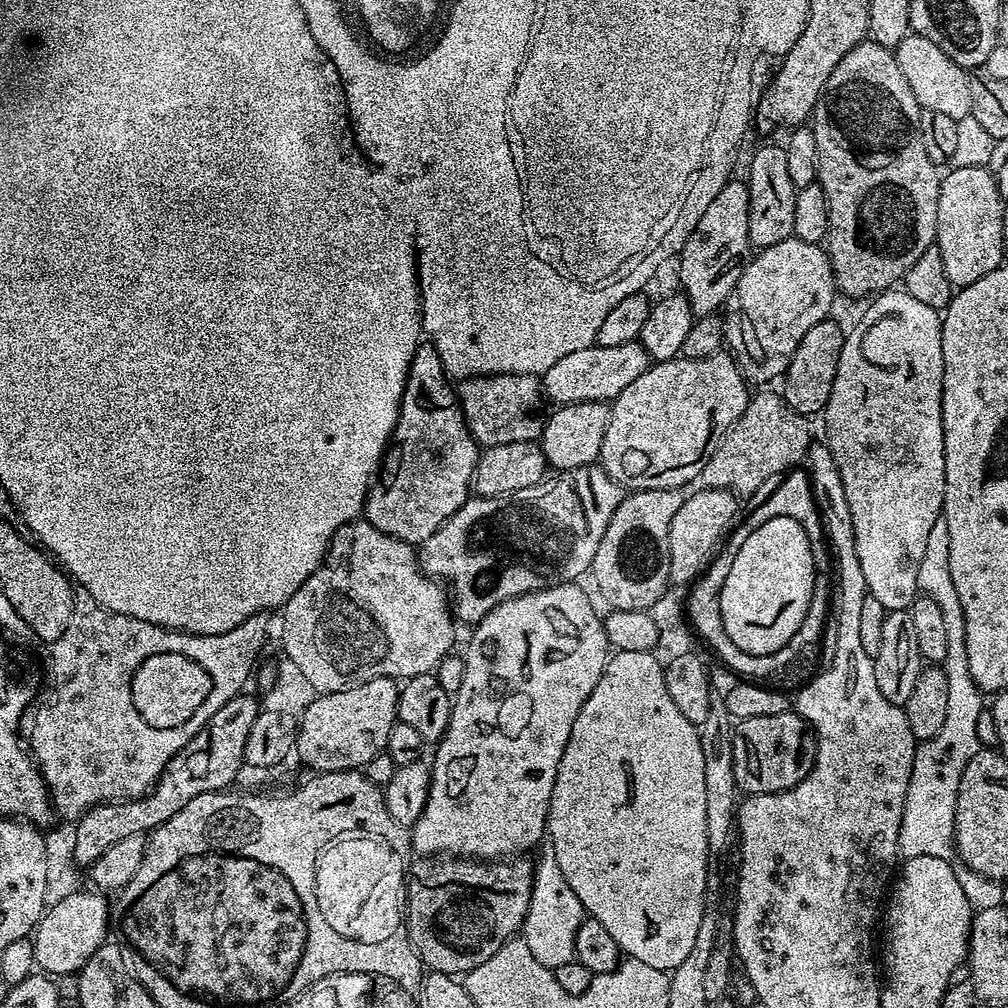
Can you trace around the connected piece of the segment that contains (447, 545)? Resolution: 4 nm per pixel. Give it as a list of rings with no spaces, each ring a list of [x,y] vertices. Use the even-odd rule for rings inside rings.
[[[596,462],[584,468],[561,471],[554,476],[556,477],[553,478],[552,476],[545,479],[541,484],[530,486],[529,489],[518,490],[516,493],[510,493],[506,496],[486,497],[477,494],[473,495],[433,536],[424,541],[418,554],[419,559],[429,573],[435,574],[437,577],[445,576],[452,583],[452,588],[450,587],[450,607],[455,619],[461,625],[475,626],[479,624],[482,618],[486,618],[486,614],[490,614],[490,610],[494,610],[494,606],[498,606],[510,598],[521,596],[524,592],[537,592],[538,589],[546,588],[550,584],[567,584],[579,581],[581,579],[579,576],[583,572],[585,575],[591,569],[592,559],[598,550],[598,542],[602,542],[602,534],[606,534],[606,526],[610,526],[610,518],[614,514],[614,510],[618,510],[618,506],[623,502],[626,495],[625,489],[617,480],[609,478],[599,463]]]

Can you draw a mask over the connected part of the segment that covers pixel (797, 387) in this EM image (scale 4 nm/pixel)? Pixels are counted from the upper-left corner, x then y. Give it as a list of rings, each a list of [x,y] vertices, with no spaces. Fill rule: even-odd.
[[[829,318],[818,322],[818,326],[810,326],[810,331],[798,342],[798,350],[794,350],[788,370],[782,377],[782,395],[784,400],[796,413],[805,418],[823,413],[828,404],[830,390],[834,386],[834,374],[838,370],[838,358],[842,354],[845,334],[835,319]]]

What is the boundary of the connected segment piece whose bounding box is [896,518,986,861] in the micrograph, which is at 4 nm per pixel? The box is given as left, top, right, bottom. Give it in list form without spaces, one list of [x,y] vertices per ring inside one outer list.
[[[943,518],[934,522],[934,527],[926,538],[926,551],[922,553],[922,563],[918,566],[918,589],[923,595],[934,598],[934,602],[938,602],[938,608],[942,610],[946,629],[946,658],[942,667],[948,676],[948,699],[946,722],[942,722],[942,730],[938,730],[934,738],[919,741],[916,745],[896,851],[904,858],[925,856],[951,861],[956,850],[954,818],[958,786],[962,782],[962,770],[966,762],[970,762],[970,758],[974,758],[974,754],[982,748],[980,711],[983,708],[985,711],[986,700],[974,678],[970,678],[968,673],[962,602],[958,602],[958,590],[954,590],[954,578],[950,578],[950,534]]]

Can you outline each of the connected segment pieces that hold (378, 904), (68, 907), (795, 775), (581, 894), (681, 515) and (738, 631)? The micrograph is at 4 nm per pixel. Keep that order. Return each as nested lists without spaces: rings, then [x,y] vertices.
[[[356,836],[337,839],[317,855],[315,897],[332,930],[367,944],[399,933],[404,918],[406,864],[404,868],[397,852],[382,839]]]
[[[81,890],[72,893],[58,904],[49,905],[37,923],[32,938],[35,946],[35,960],[37,967],[52,976],[79,973],[80,968],[86,964],[94,953],[103,945],[108,936],[108,902],[103,893],[91,890]]]
[[[789,710],[782,714],[774,714],[770,718],[746,718],[735,725],[732,733],[732,761],[734,762],[736,786],[741,793],[751,794],[753,796],[765,796],[771,792],[785,792],[785,790],[792,788],[798,782],[802,782],[806,778],[806,774],[810,774],[810,770],[816,761],[816,737],[808,721],[803,720],[794,710]]]
[[[616,652],[609,655],[602,678],[598,678],[598,686],[594,686],[582,710],[578,710],[578,718],[574,718],[570,742],[566,742],[562,762],[558,762],[558,774],[548,807],[546,836],[553,840],[562,873],[570,889],[577,894],[585,913],[605,926],[625,957],[668,972],[686,962],[686,954],[694,950],[694,938],[698,938],[698,926],[704,913],[706,874],[710,863],[706,842],[706,766],[697,725],[691,724],[682,710],[674,706],[670,693],[666,691],[664,664],[654,657],[652,652]]]
[[[701,487],[699,491],[693,496],[692,493],[685,495],[682,510],[678,510],[678,514],[674,514],[674,522],[670,522],[670,574],[668,578],[673,585],[691,585],[707,569],[712,563],[712,557],[721,547],[722,541],[729,535],[730,529],[741,515],[741,501],[736,493],[727,492],[725,488]]]
[[[789,516],[762,522],[762,526],[754,528],[750,538],[742,542],[742,550],[734,557],[730,574],[726,574],[726,582],[720,591],[722,626],[726,626],[730,642],[734,642],[738,650],[746,650],[746,654],[755,656],[769,656],[771,652],[777,652],[779,648],[786,646],[786,642],[790,642],[790,638],[794,638],[794,634],[802,626],[815,588],[816,563],[806,530]]]

